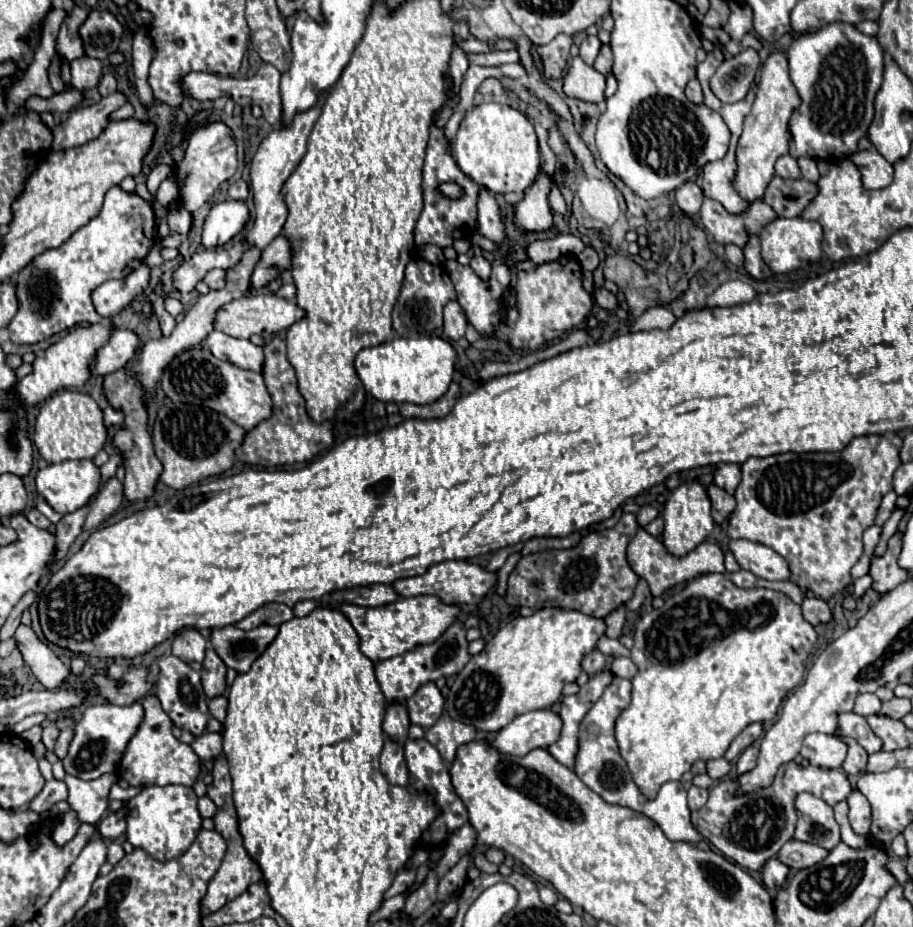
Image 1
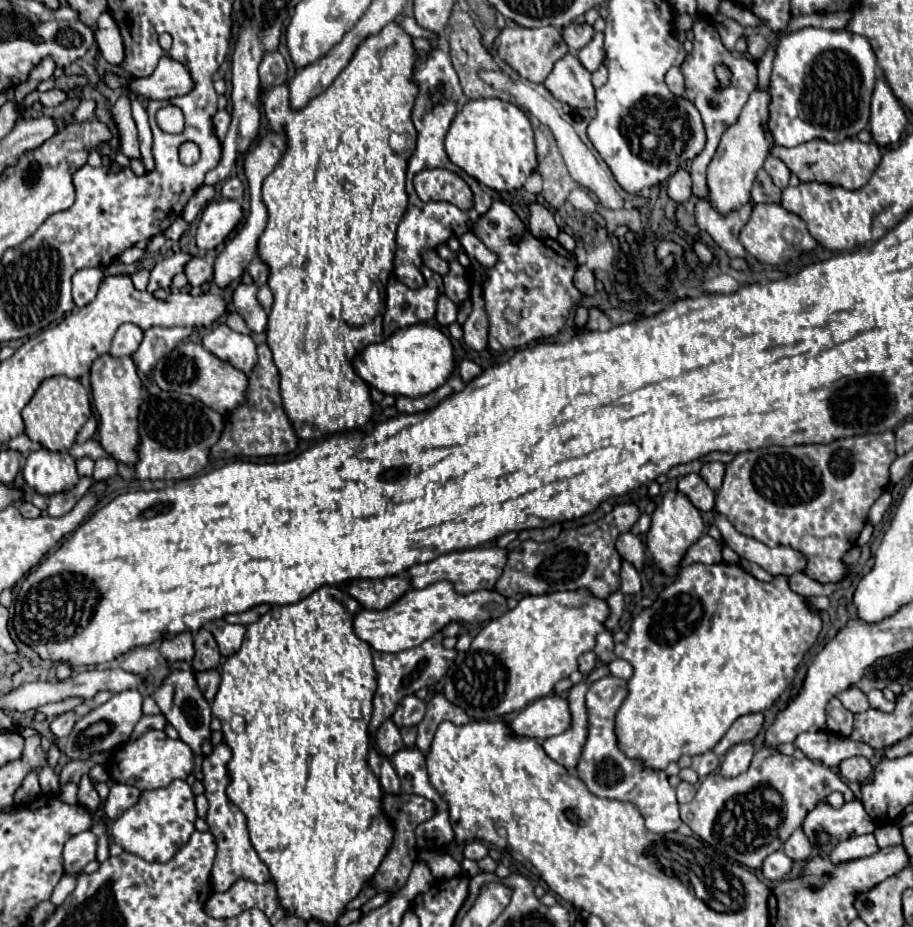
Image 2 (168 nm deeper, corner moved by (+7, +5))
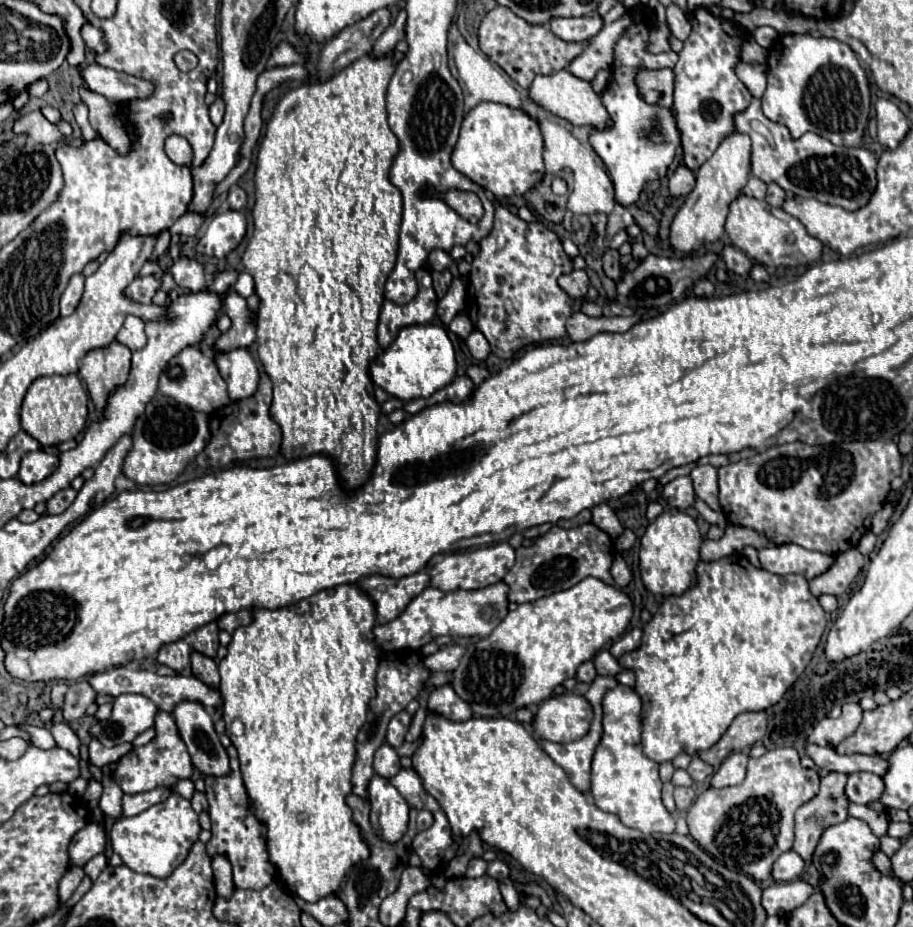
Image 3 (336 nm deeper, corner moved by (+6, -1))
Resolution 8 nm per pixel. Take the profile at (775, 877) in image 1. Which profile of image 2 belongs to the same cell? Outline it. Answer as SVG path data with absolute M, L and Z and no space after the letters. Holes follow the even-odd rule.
M776 851L772 855L768 855L764 859L764 867L762 867L762 875L770 881L778 881L782 879L786 873L790 873L792 869L792 859L784 853L784 851Z

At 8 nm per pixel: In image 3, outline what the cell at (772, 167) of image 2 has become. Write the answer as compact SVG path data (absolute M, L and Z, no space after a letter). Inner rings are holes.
M769 183L769 189L767 189L767 197L765 197L765 201L767 201L769 205L773 205L773 207L781 207L783 199L785 199L785 191L783 191L777 183Z

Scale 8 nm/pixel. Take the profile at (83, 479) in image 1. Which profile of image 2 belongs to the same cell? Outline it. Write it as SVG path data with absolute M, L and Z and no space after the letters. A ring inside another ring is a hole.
M32 451L26 459L22 475L24 481L40 495L62 493L64 489L72 489L78 481L76 461L68 451Z

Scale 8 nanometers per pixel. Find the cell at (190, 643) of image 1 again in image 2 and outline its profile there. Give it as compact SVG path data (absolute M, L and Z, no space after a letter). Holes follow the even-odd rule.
M178 633L170 639L164 639L160 645L160 655L168 661L192 661L194 657L194 645L192 645L192 633Z

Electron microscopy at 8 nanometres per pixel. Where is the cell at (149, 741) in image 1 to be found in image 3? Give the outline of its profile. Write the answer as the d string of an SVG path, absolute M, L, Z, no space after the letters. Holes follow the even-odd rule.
M159 711L155 717L155 739L151 739L143 747L131 749L127 755L123 755L117 763L117 769L113 771L113 779L119 783L123 793L145 793L157 787L173 787L181 779L189 779L193 775L193 763L187 753L185 743L181 741L175 721L169 713Z

